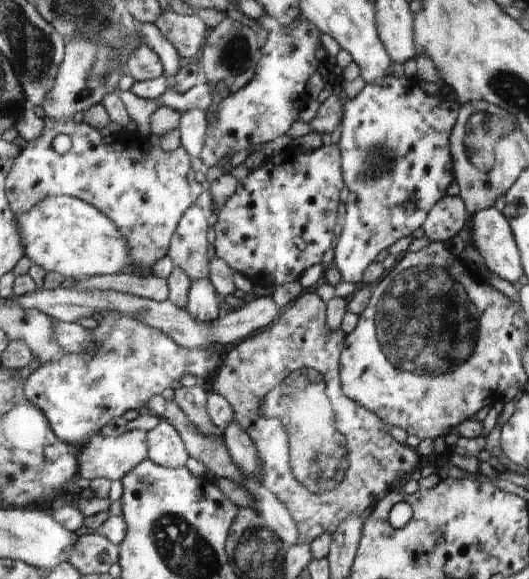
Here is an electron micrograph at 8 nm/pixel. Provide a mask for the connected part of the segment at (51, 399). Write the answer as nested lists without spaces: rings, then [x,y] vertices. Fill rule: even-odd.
[[[112,312],[103,316],[105,320],[90,331],[94,335],[94,343],[89,352],[65,353],[59,361],[37,365],[34,372],[24,381],[25,397],[48,418],[53,433],[61,438],[61,441],[69,442],[69,445],[83,447],[93,436],[99,435],[105,424],[121,417],[129,409],[146,411],[153,397],[160,396],[164,389],[171,387],[173,381],[180,381],[185,374],[195,375],[202,382],[212,370],[221,365],[219,360],[222,359],[223,353],[213,352],[208,348],[185,349],[184,346],[177,345],[168,334],[131,316],[120,316]]]

